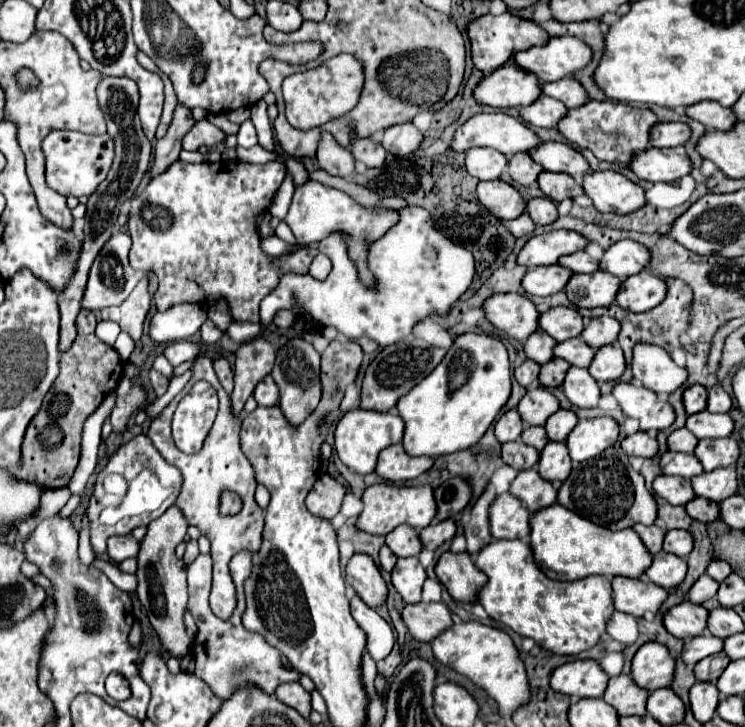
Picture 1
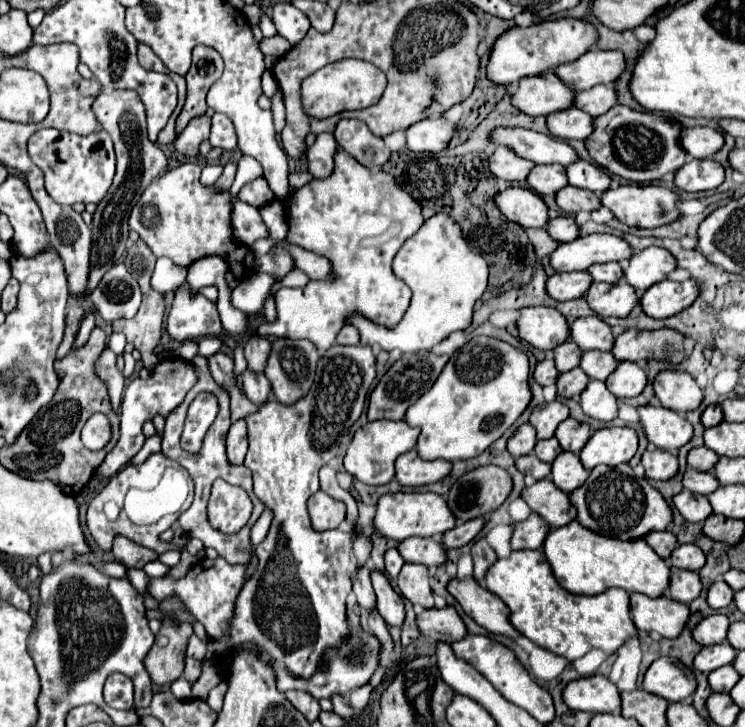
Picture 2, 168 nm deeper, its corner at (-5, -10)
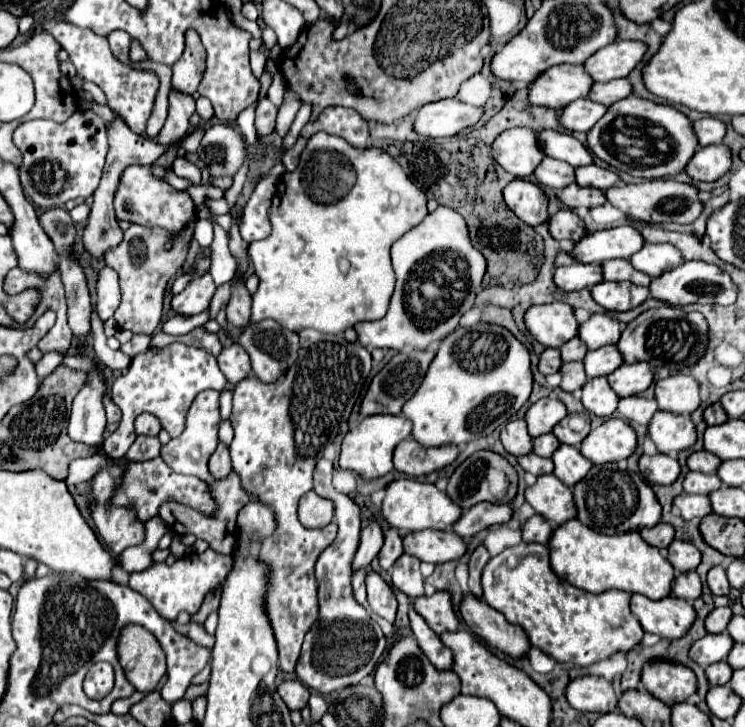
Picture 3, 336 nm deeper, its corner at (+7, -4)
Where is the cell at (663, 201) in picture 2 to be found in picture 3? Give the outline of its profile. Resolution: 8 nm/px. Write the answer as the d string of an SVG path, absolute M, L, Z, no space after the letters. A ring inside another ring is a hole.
M648 180L642 184L622 184L612 186L604 192L606 200L622 210L632 220L658 224L658 222L678 222L678 224L690 224L694 222L702 212L702 202L698 200L698 190L692 184L682 184L676 180Z

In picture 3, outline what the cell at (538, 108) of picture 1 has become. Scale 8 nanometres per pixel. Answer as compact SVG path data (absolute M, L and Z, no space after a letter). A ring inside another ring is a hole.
M580 98L556 110L556 116L558 116L558 124L568 132L588 132L602 118L604 112L606 112L606 106Z

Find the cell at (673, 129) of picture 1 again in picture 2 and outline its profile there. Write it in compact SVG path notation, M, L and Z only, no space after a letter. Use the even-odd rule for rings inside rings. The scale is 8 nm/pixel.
M696 126L682 130L682 148L690 158L710 158L724 146L724 134L716 128Z

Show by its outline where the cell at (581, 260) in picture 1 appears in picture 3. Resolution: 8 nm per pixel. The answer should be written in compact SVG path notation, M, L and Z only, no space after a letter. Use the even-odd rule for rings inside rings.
M604 260L602 264L602 276L604 280L630 280L640 286L648 286L652 278L646 278L646 274L640 274L632 268L628 260Z

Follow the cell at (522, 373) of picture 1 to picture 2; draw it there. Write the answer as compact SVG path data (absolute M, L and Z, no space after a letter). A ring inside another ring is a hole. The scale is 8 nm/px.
M548 352L546 354L546 360L538 362L538 366L534 370L534 378L536 378L536 382L540 386L548 386L548 384L554 384L558 380L558 376L560 376L560 372L556 370L556 364L552 360L552 354Z

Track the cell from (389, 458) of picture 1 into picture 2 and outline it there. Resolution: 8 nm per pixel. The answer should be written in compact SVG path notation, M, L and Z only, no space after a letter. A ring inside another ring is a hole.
M416 450L406 452L396 460L396 480L402 486L424 486L442 480L452 470L452 464L448 460L420 460Z

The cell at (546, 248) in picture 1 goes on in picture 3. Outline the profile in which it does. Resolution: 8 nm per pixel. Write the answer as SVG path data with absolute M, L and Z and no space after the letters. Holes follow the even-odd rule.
M618 226L610 230L590 232L580 238L570 256L576 262L602 262L608 258L630 258L644 244L640 232L632 226Z

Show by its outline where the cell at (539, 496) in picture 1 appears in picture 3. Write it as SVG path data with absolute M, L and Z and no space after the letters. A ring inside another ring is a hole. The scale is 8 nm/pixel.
M554 474L540 476L524 492L526 502L554 526L564 524L576 516L576 506L572 502L572 488L564 486Z

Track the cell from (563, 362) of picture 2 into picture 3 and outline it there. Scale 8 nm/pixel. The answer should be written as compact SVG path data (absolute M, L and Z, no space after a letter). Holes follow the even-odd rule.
M572 338L572 340L568 340L568 342L564 342L564 344L560 346L560 356L562 356L562 362L582 360L586 352L588 352L588 348L580 342L580 338Z

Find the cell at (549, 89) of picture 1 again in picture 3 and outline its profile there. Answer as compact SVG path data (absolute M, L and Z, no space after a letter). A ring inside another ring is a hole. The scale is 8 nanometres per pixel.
M620 78L620 80L610 80L604 84L592 84L586 98L592 102L608 106L612 102L618 102L620 98L626 98L630 92L632 92L630 82L626 78Z

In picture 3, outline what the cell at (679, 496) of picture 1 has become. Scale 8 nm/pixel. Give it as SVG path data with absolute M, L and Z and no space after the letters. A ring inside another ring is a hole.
M678 494L674 498L674 506L680 510L680 516L684 520L692 520L692 518L700 520L712 512L708 496L696 496L696 494Z

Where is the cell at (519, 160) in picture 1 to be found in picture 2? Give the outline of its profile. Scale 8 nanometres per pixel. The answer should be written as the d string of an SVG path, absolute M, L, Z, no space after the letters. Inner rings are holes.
M562 164L536 166L530 172L530 176L528 176L528 184L540 196L544 196L544 194L556 194L558 190L562 190L564 186L568 186L566 168Z

